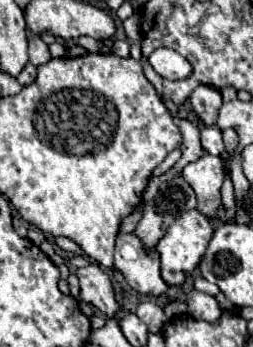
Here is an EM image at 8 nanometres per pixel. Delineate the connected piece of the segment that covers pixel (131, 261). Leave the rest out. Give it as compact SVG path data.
M135 234L117 236L113 264L125 276L127 284L139 294L159 298L169 288L159 274L157 252L145 254L143 242Z

